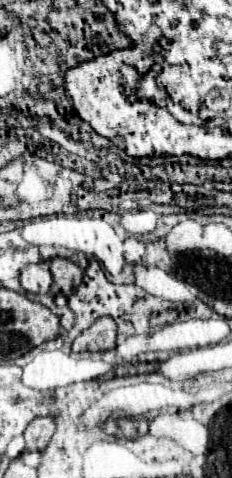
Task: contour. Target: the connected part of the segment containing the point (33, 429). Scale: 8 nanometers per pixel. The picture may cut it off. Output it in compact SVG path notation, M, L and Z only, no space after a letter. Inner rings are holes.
M51 415L35 417L25 429L25 441L27 441L25 449L39 449L39 451L45 449L53 433L55 433L55 417Z

